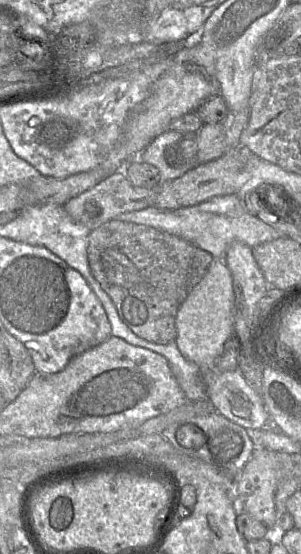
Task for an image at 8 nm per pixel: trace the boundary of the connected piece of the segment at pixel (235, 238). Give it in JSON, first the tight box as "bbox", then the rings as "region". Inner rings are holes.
{"bbox":[115,194,283,260],"region":[[[238,194],[216,196],[200,204],[175,210],[150,206],[139,211],[122,213],[115,220],[145,225],[175,235],[219,260],[225,259],[227,249],[233,242],[243,242],[254,248],[283,237],[281,232],[248,213]]]}

